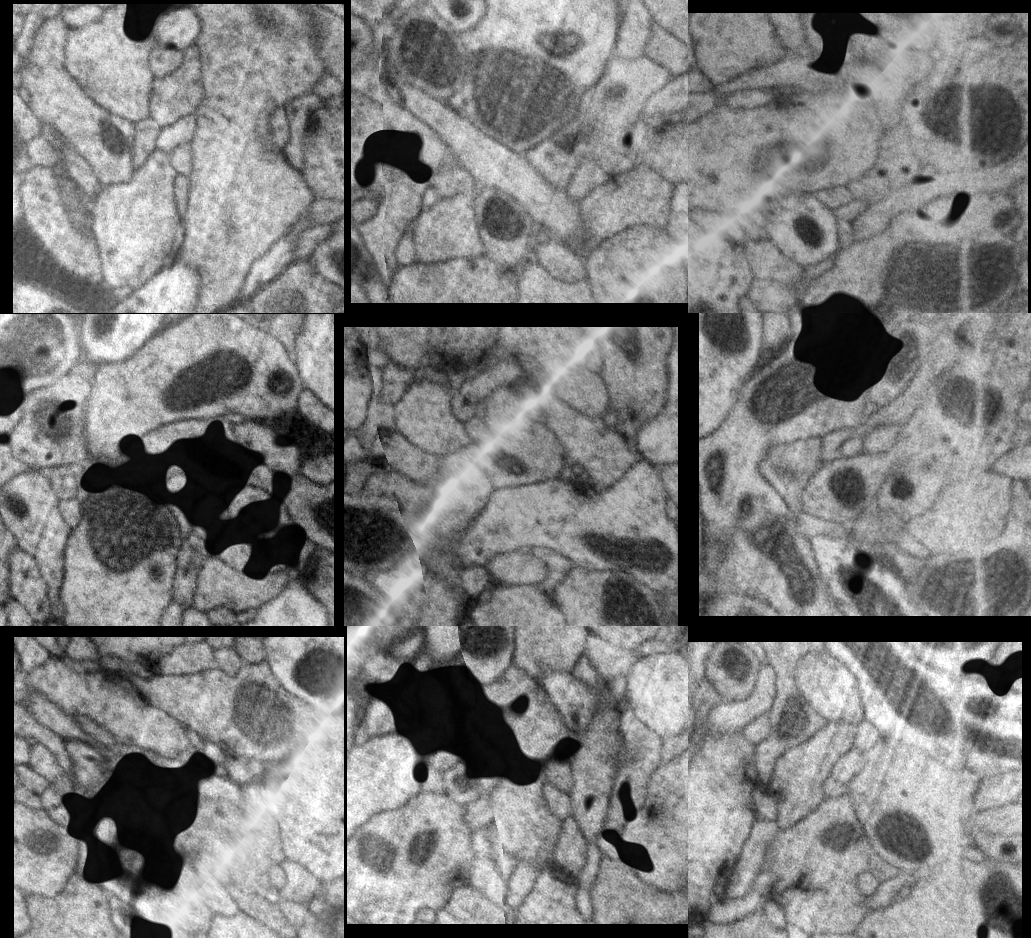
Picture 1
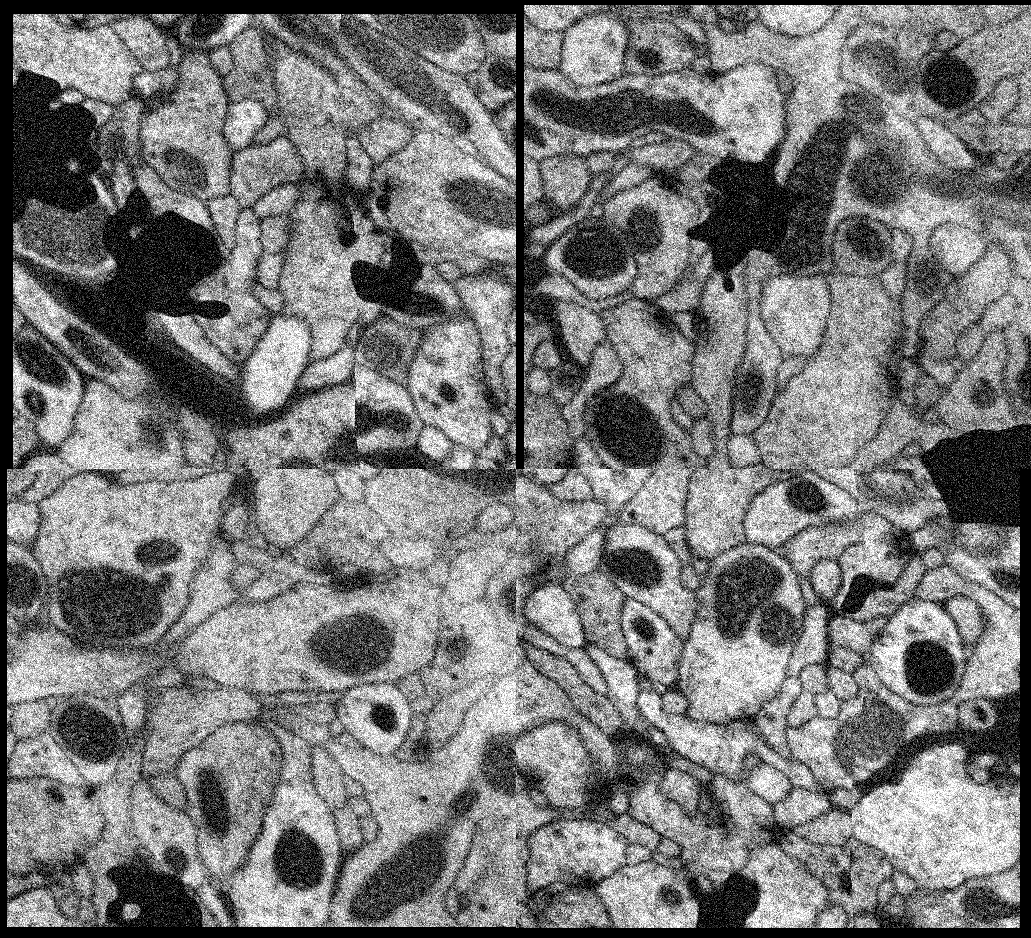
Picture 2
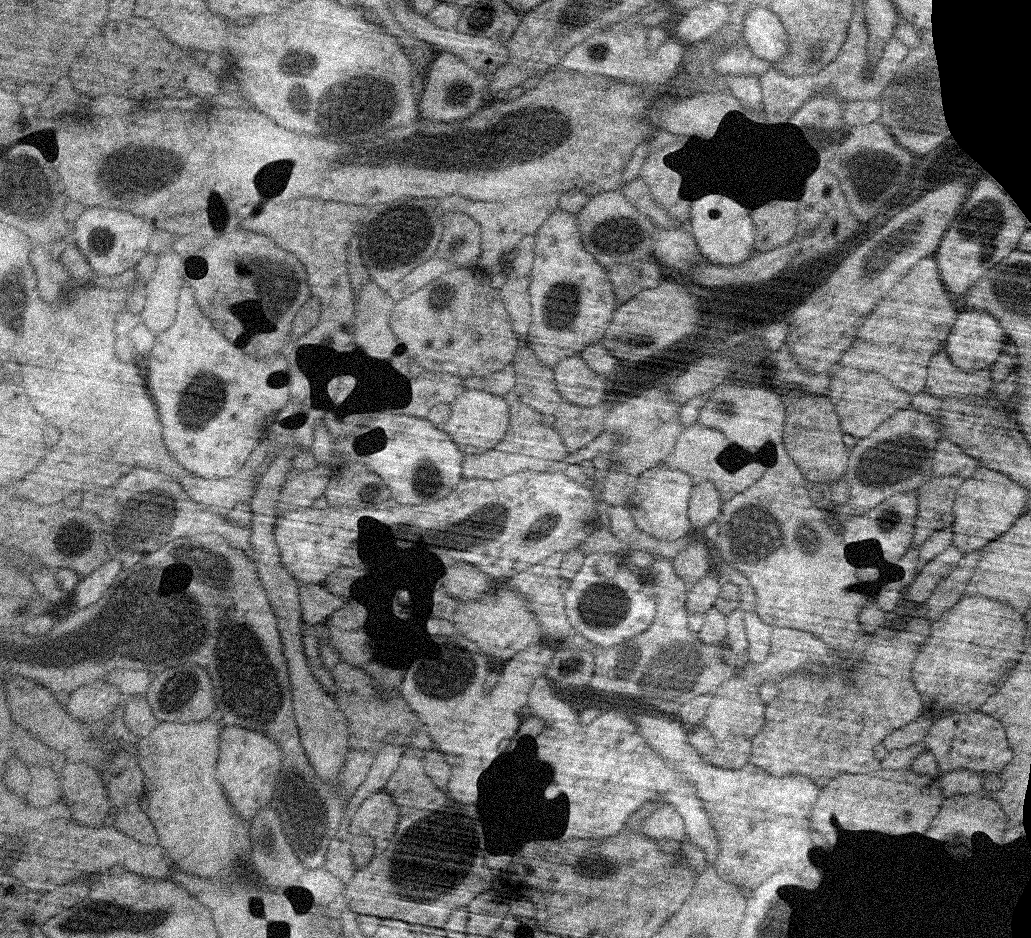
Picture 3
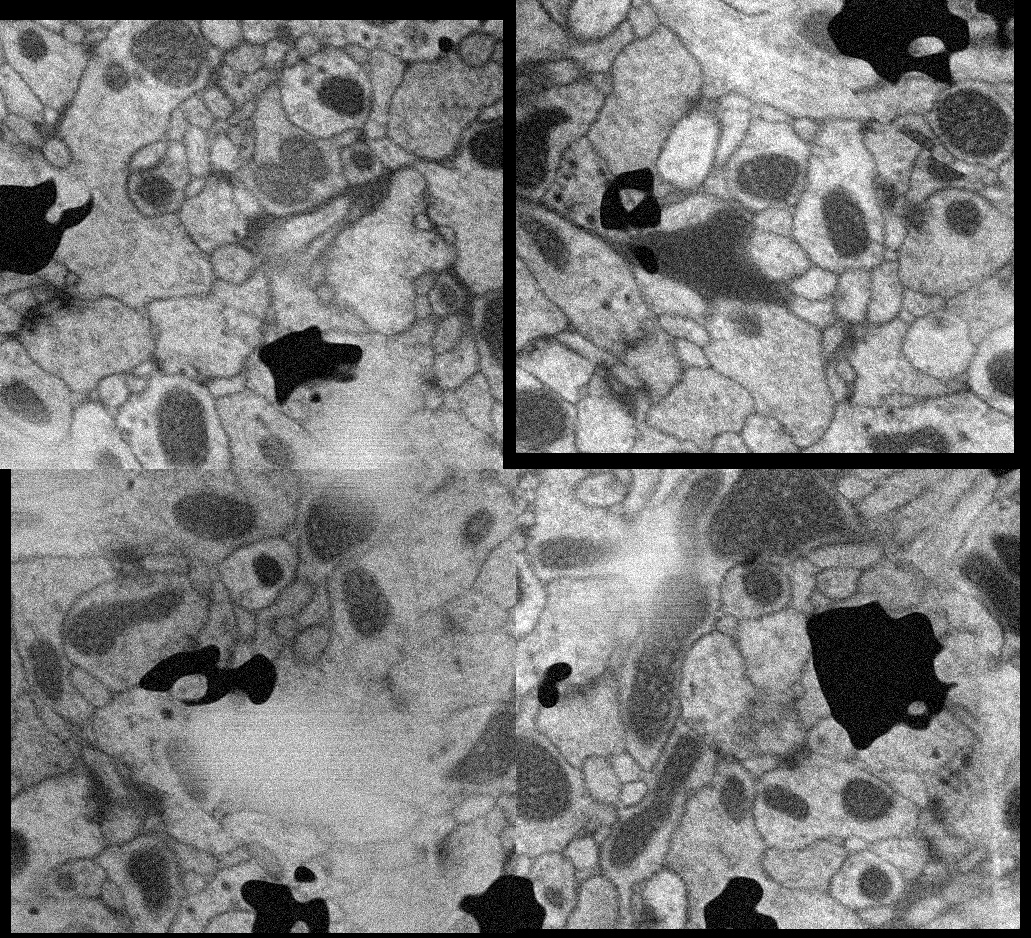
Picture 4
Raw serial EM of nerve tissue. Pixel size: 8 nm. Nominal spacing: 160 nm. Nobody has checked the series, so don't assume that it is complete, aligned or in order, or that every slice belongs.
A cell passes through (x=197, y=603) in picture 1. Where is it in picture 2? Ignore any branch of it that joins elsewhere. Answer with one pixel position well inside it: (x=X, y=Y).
(x=861, y=637)

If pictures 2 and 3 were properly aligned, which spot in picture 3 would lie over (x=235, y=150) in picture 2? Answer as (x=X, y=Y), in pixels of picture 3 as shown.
(x=762, y=37)

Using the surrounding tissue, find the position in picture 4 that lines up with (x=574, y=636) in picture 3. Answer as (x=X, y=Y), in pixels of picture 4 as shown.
(x=358, y=133)

